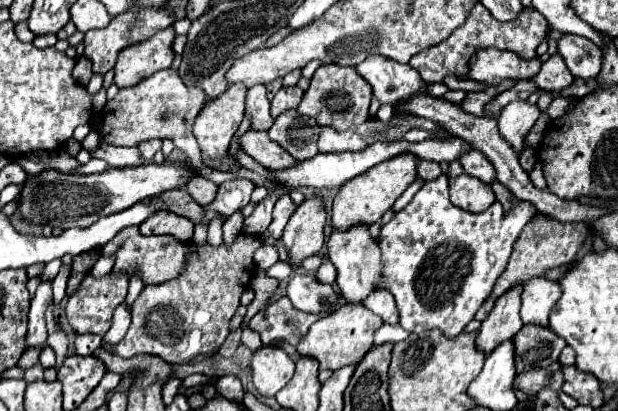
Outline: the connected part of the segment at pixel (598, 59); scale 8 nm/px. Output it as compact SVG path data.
M564 33L558 39L558 53L564 57L574 77L592 79L602 69L602 51L586 37Z

